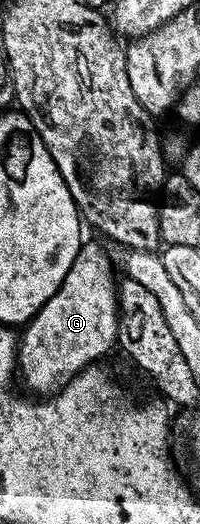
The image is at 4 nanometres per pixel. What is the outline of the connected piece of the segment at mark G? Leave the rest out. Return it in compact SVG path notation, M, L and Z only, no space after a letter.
M81 242L78 257L74 257L58 293L23 328L18 343L19 378L24 378L33 396L57 394L76 374L117 346L119 324L118 275L112 272L112 263L98 244Z

